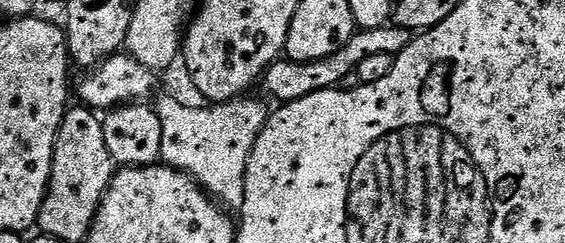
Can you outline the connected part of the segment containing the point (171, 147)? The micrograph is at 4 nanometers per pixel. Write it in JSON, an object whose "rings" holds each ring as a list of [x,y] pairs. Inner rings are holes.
{"rings":[[[161,94],[154,103],[162,128],[161,162],[191,176],[217,202],[238,209],[245,199],[246,165],[254,141],[266,125],[272,107],[262,97],[192,107],[172,95]]]}

